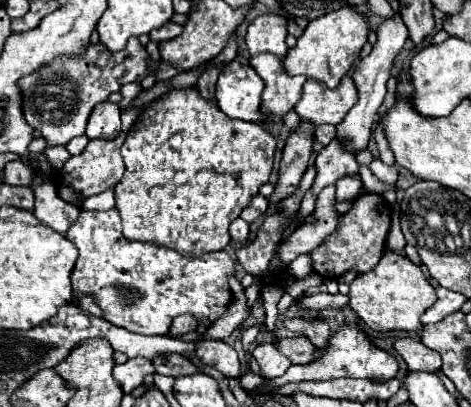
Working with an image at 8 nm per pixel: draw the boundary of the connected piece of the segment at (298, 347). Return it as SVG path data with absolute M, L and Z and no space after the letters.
M298 336L298 338L280 338L276 342L278 352L282 352L286 358L290 358L292 364L308 364L314 354L314 346L308 338Z

